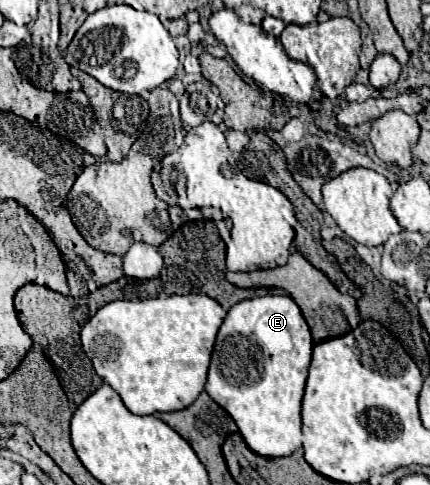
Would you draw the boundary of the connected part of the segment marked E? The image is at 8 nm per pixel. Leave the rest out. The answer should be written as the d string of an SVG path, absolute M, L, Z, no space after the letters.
M292 297L244 299L228 311L216 337L206 393L230 413L254 453L286 457L302 447L300 409L310 357L312 335Z

